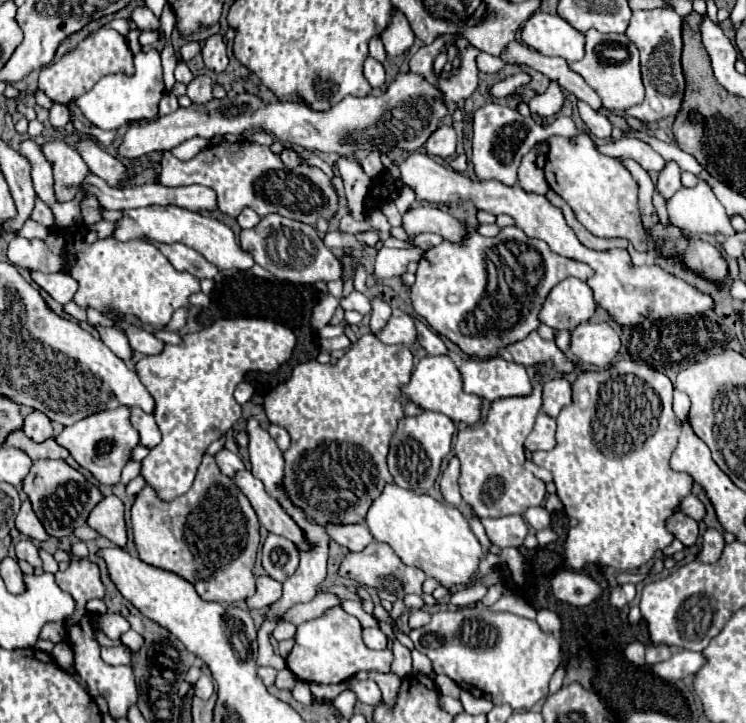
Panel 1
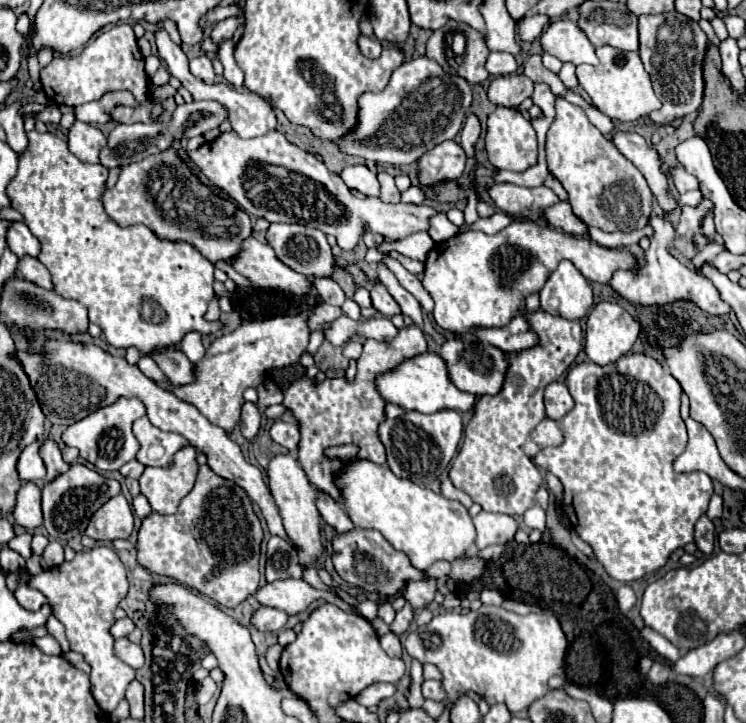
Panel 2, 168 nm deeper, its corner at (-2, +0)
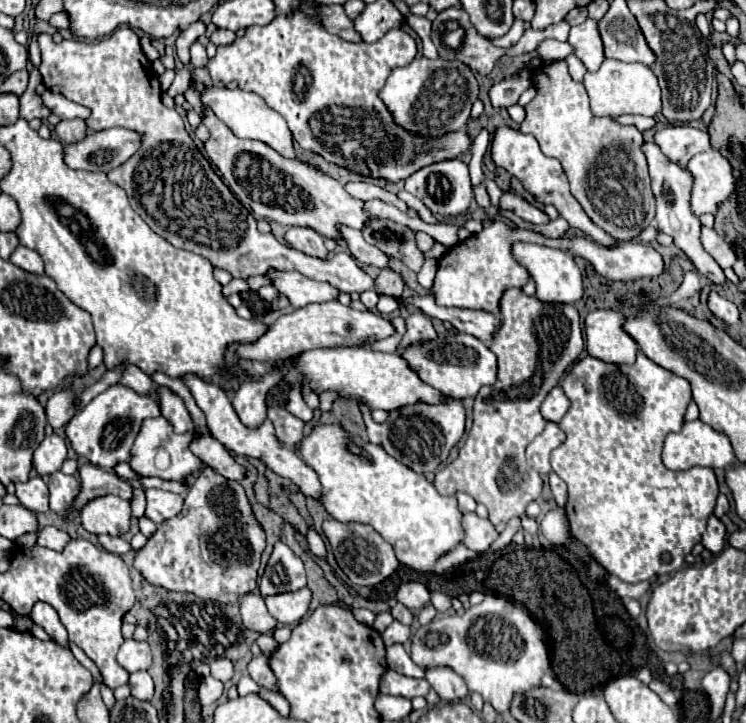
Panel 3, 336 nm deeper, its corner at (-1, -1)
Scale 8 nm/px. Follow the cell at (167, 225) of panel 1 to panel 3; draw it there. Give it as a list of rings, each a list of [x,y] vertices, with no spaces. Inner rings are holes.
[[[267,270],[265,278],[271,280],[271,284],[283,294],[287,296],[287,300],[291,302],[295,308],[303,308],[307,304],[313,302],[327,302],[327,300],[335,300],[339,290],[335,290],[331,284],[327,282],[317,282],[317,280],[309,280],[307,276],[291,270],[291,272],[283,272],[283,270]]]

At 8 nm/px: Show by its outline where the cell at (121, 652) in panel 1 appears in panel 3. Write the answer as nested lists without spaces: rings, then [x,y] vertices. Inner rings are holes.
[[[125,640],[119,648],[117,662],[127,670],[127,672],[137,672],[137,670],[147,670],[151,666],[151,650],[147,642],[137,642],[137,640]]]

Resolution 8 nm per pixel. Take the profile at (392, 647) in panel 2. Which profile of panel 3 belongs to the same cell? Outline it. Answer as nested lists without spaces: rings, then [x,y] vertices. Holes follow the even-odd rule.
[[[391,644],[387,648],[387,666],[391,670],[411,676],[411,678],[425,678],[425,670],[409,658],[409,654],[405,652],[405,648],[401,644]]]

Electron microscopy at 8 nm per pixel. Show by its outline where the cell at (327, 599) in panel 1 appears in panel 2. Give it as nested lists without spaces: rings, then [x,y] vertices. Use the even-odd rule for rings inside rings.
[[[258,607],[252,613],[252,627],[256,627],[258,631],[280,631],[288,621],[286,613],[280,613],[278,609],[270,609],[270,607]]]

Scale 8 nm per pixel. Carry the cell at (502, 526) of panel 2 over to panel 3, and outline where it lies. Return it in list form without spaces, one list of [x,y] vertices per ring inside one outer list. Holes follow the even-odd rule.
[[[475,512],[463,516],[463,526],[465,526],[463,544],[475,552],[485,552],[491,546],[491,542],[499,536],[491,520],[479,518]]]

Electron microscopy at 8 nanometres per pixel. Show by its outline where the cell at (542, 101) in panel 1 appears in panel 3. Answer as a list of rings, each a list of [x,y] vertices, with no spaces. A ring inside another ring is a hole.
[[[567,56],[565,62],[567,62],[567,66],[569,66],[569,76],[571,76],[575,82],[581,82],[581,80],[583,80],[583,74],[585,74],[587,70],[585,70],[585,66],[579,62],[579,58]]]

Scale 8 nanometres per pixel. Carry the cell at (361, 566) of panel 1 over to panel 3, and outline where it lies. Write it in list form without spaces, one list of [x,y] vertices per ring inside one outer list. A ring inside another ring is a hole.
[[[331,518],[331,520],[323,522],[323,532],[325,532],[327,540],[331,542],[331,550],[333,550],[333,556],[337,560],[339,568],[347,574],[347,578],[353,586],[377,586],[399,568],[393,546],[387,544],[367,524],[357,524],[357,522],[341,524]]]

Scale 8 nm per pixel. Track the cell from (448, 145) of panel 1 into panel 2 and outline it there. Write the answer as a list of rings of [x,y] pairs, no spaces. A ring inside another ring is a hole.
[[[444,141],[424,153],[418,161],[418,181],[426,187],[440,187],[444,183],[458,181],[464,175],[466,153],[456,141]]]

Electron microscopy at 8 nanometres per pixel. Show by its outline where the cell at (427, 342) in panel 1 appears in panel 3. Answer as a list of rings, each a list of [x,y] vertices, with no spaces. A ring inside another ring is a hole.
[[[343,226],[343,238],[351,250],[351,254],[355,256],[357,262],[361,264],[369,264],[369,266],[377,266],[377,268],[391,268],[389,266],[389,256],[383,254],[377,246],[371,246],[365,242],[363,234],[359,230],[347,230]]]

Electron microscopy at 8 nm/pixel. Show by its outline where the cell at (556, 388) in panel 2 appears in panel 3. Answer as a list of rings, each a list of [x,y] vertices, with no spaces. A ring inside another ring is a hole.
[[[555,386],[555,388],[547,394],[547,398],[543,400],[543,404],[541,404],[541,414],[543,414],[543,418],[549,420],[549,422],[561,422],[561,418],[563,418],[565,412],[569,410],[569,406],[571,406],[571,402],[569,402],[569,398],[565,396],[563,388],[561,388],[561,386]]]

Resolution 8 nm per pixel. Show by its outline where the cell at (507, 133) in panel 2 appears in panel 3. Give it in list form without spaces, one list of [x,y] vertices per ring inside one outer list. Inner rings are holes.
[[[499,126],[495,130],[495,136],[491,140],[491,156],[493,156],[493,162],[501,168],[505,168],[511,176],[519,178],[525,186],[525,190],[541,204],[553,204],[559,214],[573,226],[573,228],[579,228],[583,230],[587,236],[591,236],[595,242],[599,242],[601,246],[613,246],[615,240],[605,234],[603,230],[599,230],[585,214],[585,210],[579,206],[579,202],[571,196],[569,192],[569,184],[567,184],[567,178],[563,174],[563,168],[561,164],[555,160],[555,158],[547,158],[541,150],[539,150],[539,144],[535,142],[535,138],[531,134],[523,134],[511,126]]]

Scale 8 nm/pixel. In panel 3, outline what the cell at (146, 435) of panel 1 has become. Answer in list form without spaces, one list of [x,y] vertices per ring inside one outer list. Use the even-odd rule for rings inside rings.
[[[147,418],[143,420],[141,424],[141,430],[135,438],[135,454],[131,458],[131,468],[137,472],[137,474],[143,474],[143,476],[159,476],[163,480],[181,480],[189,474],[193,474],[195,470],[199,470],[199,464],[201,460],[189,450],[189,442],[191,442],[191,434],[175,434],[173,428],[169,426],[169,422],[165,418]],[[159,452],[167,452],[169,456],[169,464],[165,468],[159,468],[155,464],[155,456]]]

